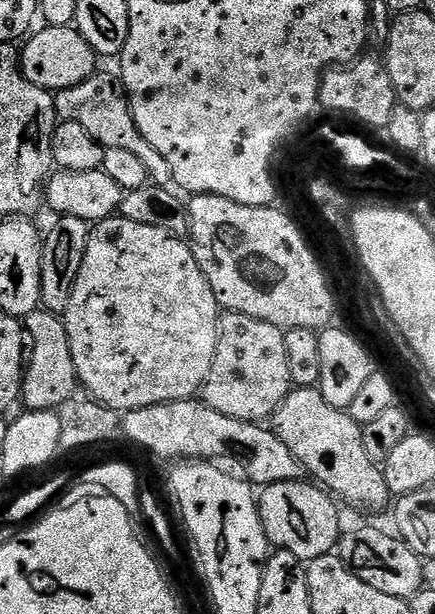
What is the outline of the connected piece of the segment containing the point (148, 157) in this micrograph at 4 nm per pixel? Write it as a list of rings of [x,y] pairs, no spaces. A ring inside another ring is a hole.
[[[103,70],[96,71],[94,76],[89,77],[72,88],[66,88],[54,93],[55,115],[60,121],[72,120],[85,130],[89,130],[91,137],[98,142],[103,149],[126,150],[134,154],[144,164],[147,171],[147,179],[158,188],[171,188],[174,185],[173,170],[169,170],[169,162],[145,142],[145,134],[137,130],[137,122],[131,113],[131,104],[127,100],[127,91],[123,89],[123,81],[118,75],[110,76]]]

